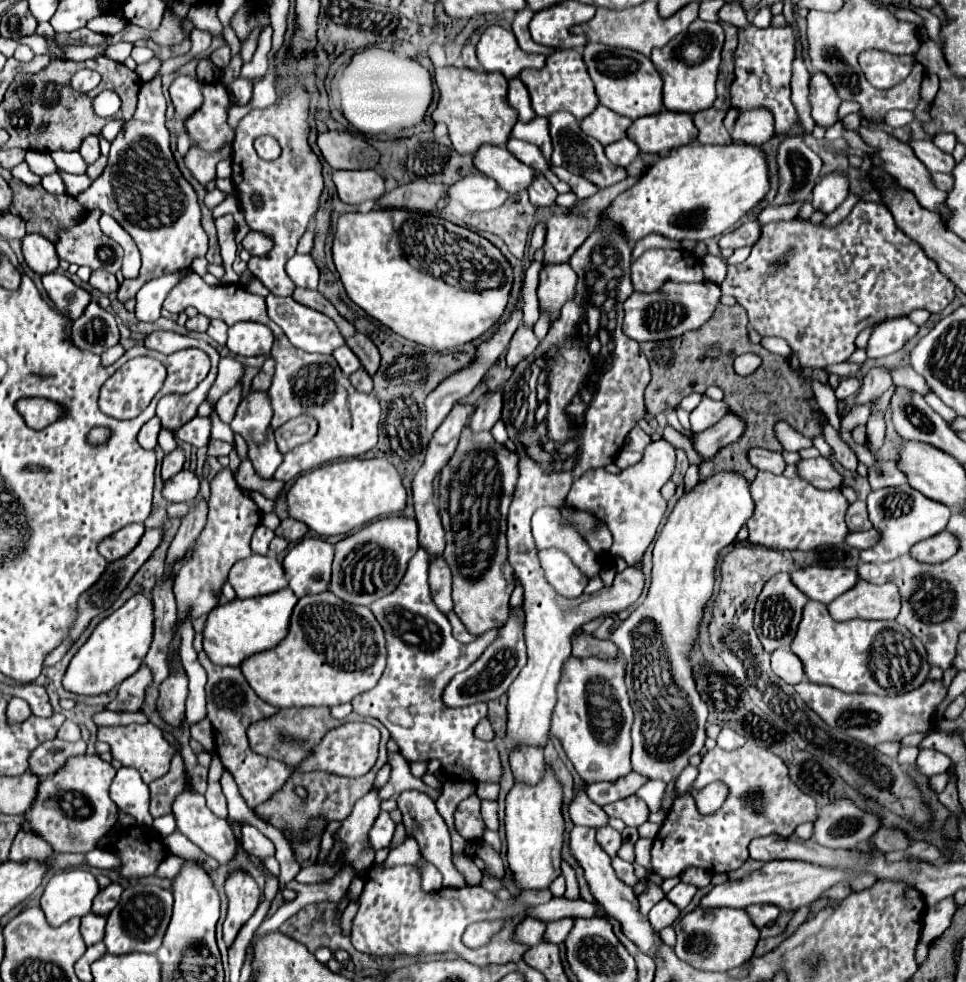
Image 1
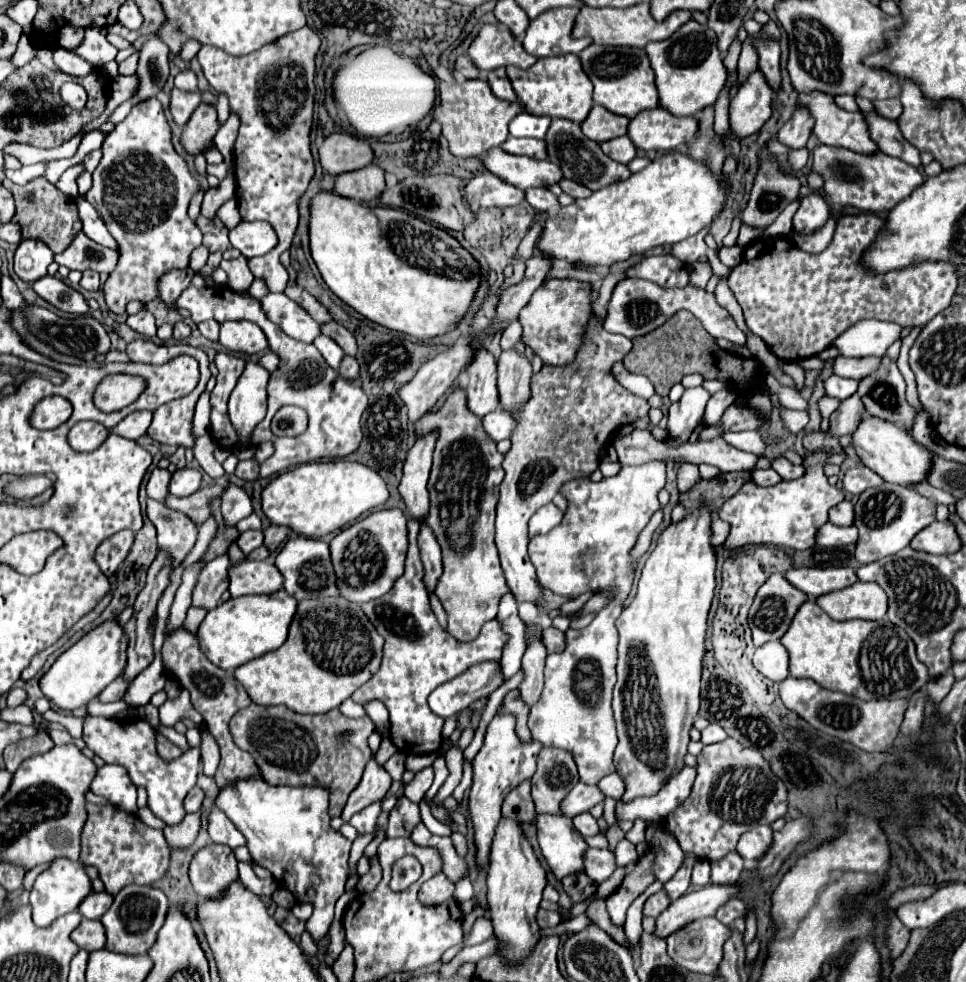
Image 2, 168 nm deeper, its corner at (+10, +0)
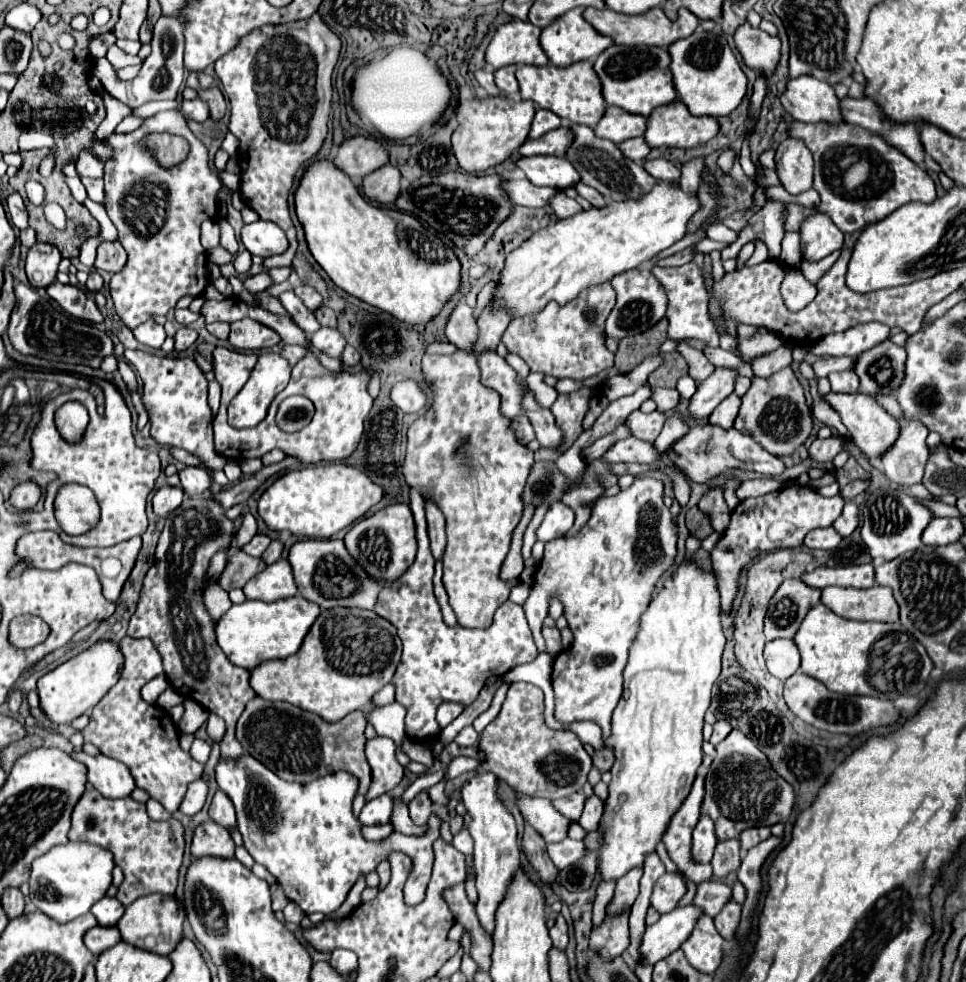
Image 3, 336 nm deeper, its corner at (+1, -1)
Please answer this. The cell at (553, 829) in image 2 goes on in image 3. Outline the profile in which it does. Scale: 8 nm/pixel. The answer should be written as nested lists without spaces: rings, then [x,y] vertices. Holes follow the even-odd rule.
[[[515,791],[515,803],[523,815],[523,819],[537,829],[537,833],[545,839],[545,843],[557,843],[567,837],[569,819],[561,817],[557,809],[553,809],[549,799],[541,797],[525,797]]]

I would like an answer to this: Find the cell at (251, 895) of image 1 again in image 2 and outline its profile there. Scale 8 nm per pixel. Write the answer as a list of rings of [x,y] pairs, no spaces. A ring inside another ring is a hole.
[[[222,844],[200,850],[190,864],[190,880],[200,900],[220,898],[232,882],[238,880],[238,860]]]

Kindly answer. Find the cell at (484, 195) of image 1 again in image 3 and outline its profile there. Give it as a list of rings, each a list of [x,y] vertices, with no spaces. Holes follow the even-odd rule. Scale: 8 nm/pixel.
[[[515,168],[508,175],[505,183],[503,183],[503,189],[515,205],[525,205],[525,207],[547,207],[551,197],[559,193],[553,187],[533,185],[519,168]]]

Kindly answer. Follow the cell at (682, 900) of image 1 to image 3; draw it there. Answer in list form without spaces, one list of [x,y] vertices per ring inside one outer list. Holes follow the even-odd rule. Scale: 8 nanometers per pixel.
[[[701,815],[693,829],[693,859],[701,863],[709,863],[713,857],[715,845],[717,845],[717,837],[715,837],[713,821]]]

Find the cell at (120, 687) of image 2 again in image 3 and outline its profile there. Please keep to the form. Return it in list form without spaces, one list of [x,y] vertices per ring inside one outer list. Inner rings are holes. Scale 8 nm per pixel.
[[[123,637],[119,649],[125,657],[119,683],[91,709],[89,725],[81,731],[87,743],[93,743],[103,755],[125,763],[139,789],[145,789],[151,799],[159,801],[169,813],[179,809],[185,797],[187,785],[201,779],[203,765],[191,759],[179,747],[179,731],[175,723],[169,723],[169,713],[159,705],[149,705],[141,699],[141,687],[153,677],[163,673],[163,661],[151,639]]]

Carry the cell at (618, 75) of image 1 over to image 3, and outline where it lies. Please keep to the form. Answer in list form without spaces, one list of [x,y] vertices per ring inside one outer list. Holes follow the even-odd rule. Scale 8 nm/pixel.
[[[611,45],[597,57],[593,67],[603,83],[603,97],[607,105],[615,105],[629,113],[639,113],[639,115],[649,117],[655,107],[669,105],[677,99],[677,91],[673,89],[673,79],[671,79],[673,75],[669,69],[669,61],[671,57],[665,47]]]

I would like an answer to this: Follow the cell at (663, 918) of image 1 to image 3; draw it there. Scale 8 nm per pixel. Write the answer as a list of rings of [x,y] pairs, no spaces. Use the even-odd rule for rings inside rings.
[[[665,873],[657,879],[653,893],[651,893],[651,905],[659,913],[669,913],[677,907],[681,897],[687,893],[687,883],[681,873]]]

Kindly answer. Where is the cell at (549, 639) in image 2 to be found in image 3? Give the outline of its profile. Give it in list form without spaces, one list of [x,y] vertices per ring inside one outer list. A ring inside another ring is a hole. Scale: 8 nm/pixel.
[[[543,627],[543,639],[547,643],[547,653],[557,653],[561,649],[561,635],[557,627]]]

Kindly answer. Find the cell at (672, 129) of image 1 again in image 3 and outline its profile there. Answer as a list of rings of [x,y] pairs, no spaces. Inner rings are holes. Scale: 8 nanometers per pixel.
[[[683,101],[657,107],[647,119],[645,141],[651,147],[697,147],[719,131],[715,117],[695,117]]]

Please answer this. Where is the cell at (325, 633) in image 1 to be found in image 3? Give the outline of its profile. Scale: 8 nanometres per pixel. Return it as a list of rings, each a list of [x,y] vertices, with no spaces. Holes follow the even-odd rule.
[[[335,607],[323,611],[313,627],[309,629],[301,649],[287,659],[273,659],[257,665],[251,671],[253,691],[267,701],[287,701],[305,711],[313,711],[325,721],[341,721],[351,711],[357,711],[371,703],[373,695],[385,687],[401,661],[401,639],[397,637],[395,627],[379,617],[375,611],[365,609],[347,609]]]

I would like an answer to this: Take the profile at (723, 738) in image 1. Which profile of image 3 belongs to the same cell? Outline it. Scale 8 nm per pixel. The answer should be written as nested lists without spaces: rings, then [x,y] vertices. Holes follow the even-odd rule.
[[[715,721],[715,725],[713,725],[713,735],[711,735],[711,743],[713,745],[717,745],[719,741],[723,741],[727,735],[729,735],[729,731],[731,731],[731,725],[727,723],[727,721]]]

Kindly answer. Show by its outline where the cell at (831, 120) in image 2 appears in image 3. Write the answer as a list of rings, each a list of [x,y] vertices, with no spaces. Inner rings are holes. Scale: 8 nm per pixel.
[[[801,75],[789,79],[779,97],[783,109],[799,121],[841,121],[841,107],[833,87],[815,77]]]

